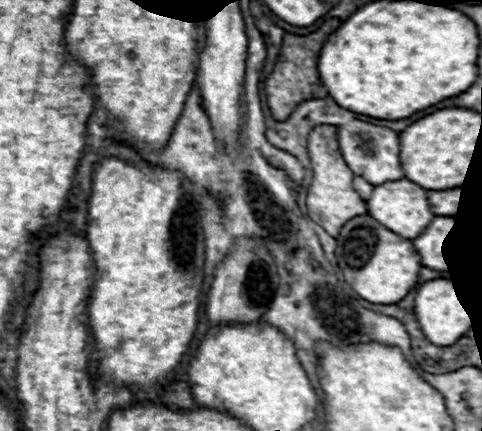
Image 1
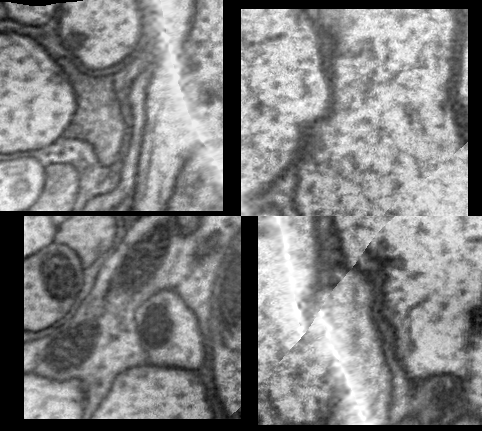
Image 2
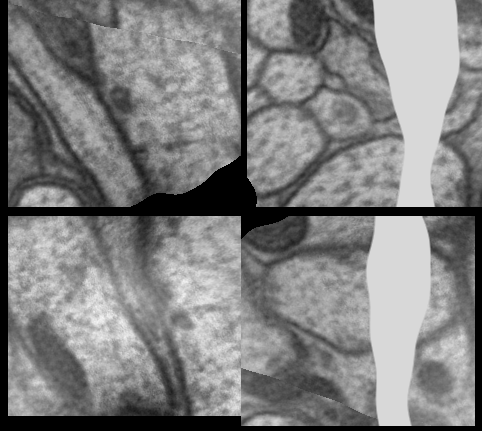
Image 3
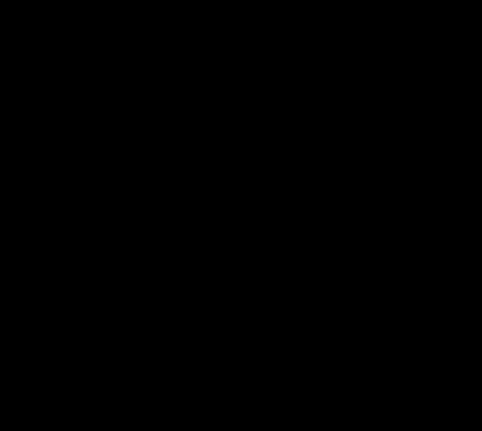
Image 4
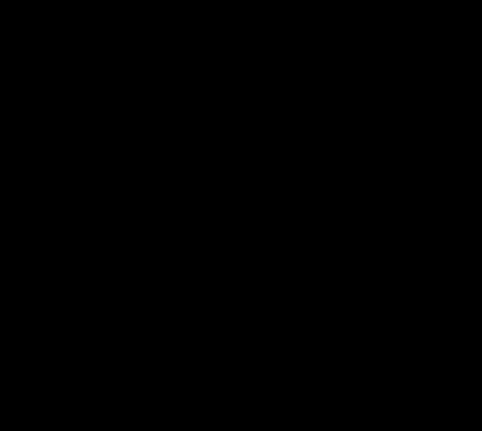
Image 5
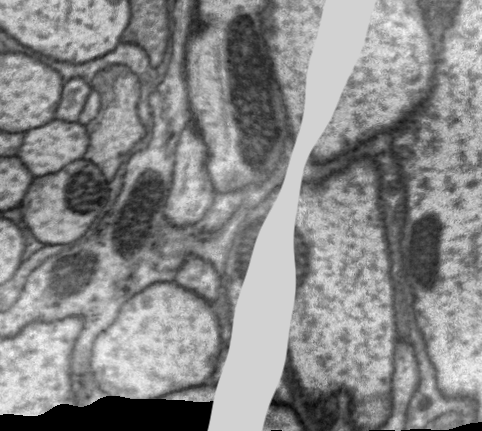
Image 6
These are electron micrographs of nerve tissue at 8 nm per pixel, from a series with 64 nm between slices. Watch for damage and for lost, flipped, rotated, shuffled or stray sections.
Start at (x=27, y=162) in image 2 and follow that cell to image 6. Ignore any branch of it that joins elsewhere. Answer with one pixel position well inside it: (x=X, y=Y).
(x=75, y=93)

